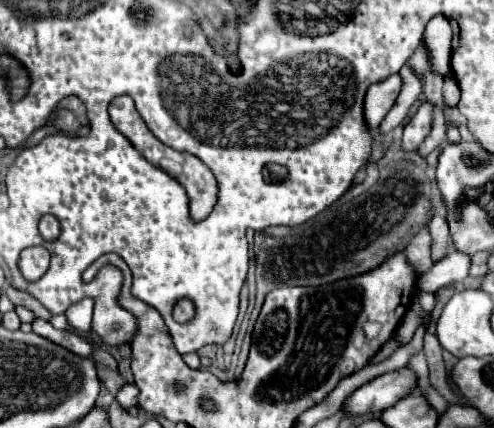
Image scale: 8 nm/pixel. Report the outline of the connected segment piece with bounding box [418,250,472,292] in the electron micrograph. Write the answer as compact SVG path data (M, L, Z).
M450 250L450 254L444 260L434 264L426 274L422 274L418 278L418 286L424 292L436 292L438 288L442 288L450 282L460 282L468 276L470 264L472 264L472 258L468 254Z

